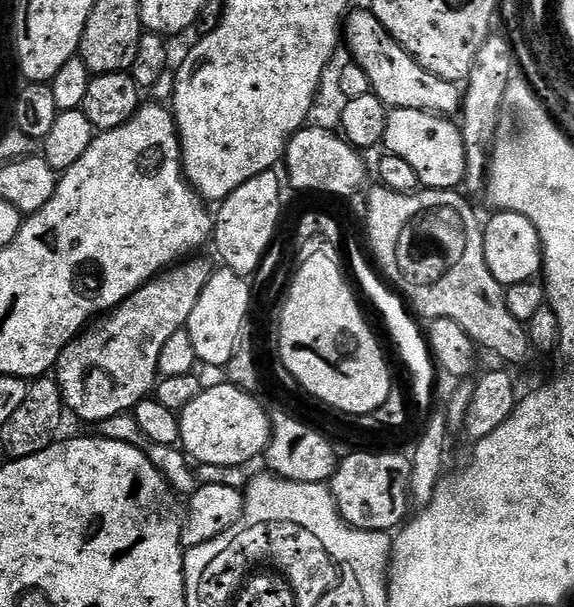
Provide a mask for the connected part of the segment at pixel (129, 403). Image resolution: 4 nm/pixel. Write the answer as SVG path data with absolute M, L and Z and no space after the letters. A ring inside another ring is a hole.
M197 257L163 269L157 277L128 295L128 299L121 301L109 315L95 320L64 347L64 351L58 356L56 380L65 408L69 412L71 409L82 421L110 421L113 417L129 414L155 392L156 382L159 380L160 351L163 350L164 343L168 343L168 339L171 335L176 335L176 331L186 328L188 315L192 315L200 300L200 291L208 287L208 279L216 271L215 266L210 266L204 258Z

